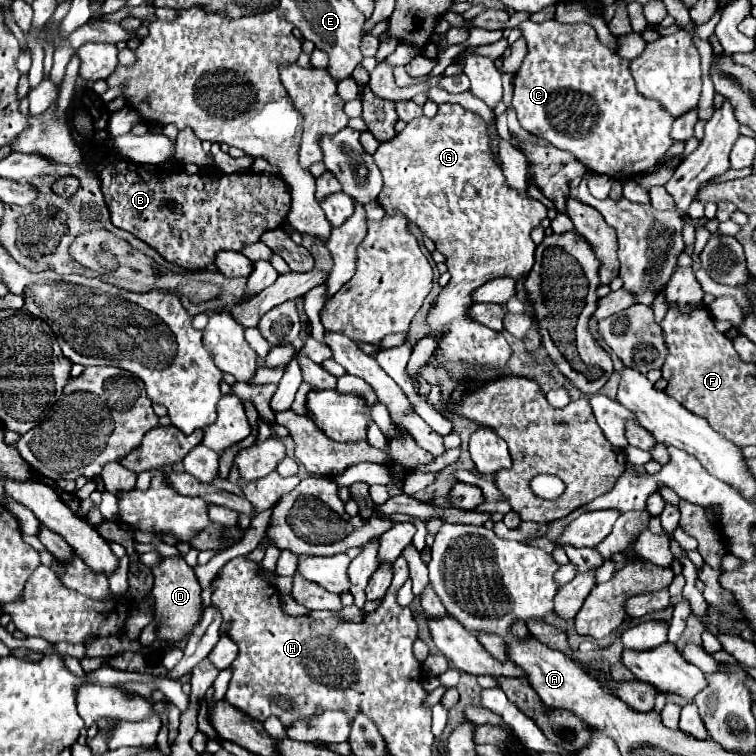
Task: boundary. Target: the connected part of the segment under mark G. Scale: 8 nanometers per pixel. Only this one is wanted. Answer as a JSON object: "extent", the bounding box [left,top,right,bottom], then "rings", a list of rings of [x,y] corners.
{"extent":[373,104,549,370],"rings":[[[439,104],[435,118],[421,116],[411,120],[393,140],[381,142],[373,158],[383,174],[383,190],[377,198],[383,210],[389,216],[399,212],[409,222],[417,224],[419,230],[429,236],[437,244],[437,250],[447,258],[445,264],[449,268],[451,280],[447,286],[443,286],[427,312],[429,330],[441,332],[433,352],[433,366],[445,368],[451,362],[467,362],[473,366],[485,366],[489,370],[505,368],[511,358],[511,348],[503,332],[495,332],[471,318],[471,306],[475,304],[471,294],[489,280],[507,276],[519,282],[529,274],[535,262],[535,242],[531,240],[531,230],[539,226],[549,208],[535,198],[519,194],[507,184],[501,162],[497,162],[491,150],[491,138],[485,122],[459,104]]]}

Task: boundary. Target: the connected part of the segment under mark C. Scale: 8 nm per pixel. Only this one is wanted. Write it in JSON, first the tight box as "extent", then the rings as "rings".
{"extent":[513,20,675,180],"rings":[[[527,20],[521,24],[521,30],[529,52],[515,72],[513,108],[517,112],[519,124],[525,130],[547,140],[559,150],[571,152],[589,170],[605,174],[613,180],[625,180],[627,176],[635,178],[637,174],[659,164],[661,156],[673,144],[671,124],[675,118],[661,106],[661,102],[649,100],[637,92],[629,70],[629,60],[601,44],[593,26],[589,24],[563,24],[559,20],[537,24]]]}

